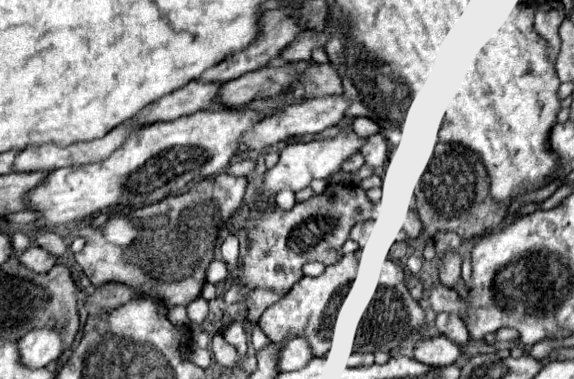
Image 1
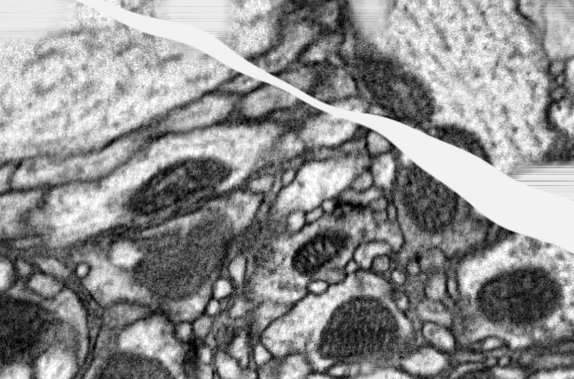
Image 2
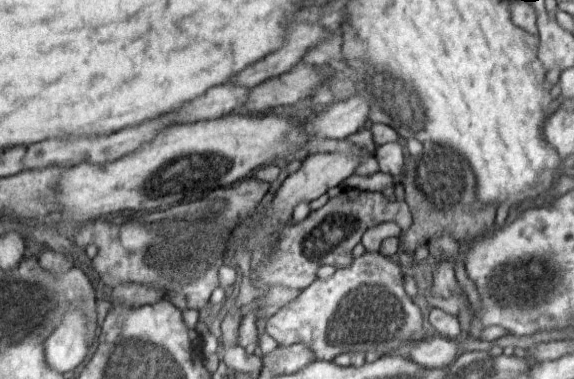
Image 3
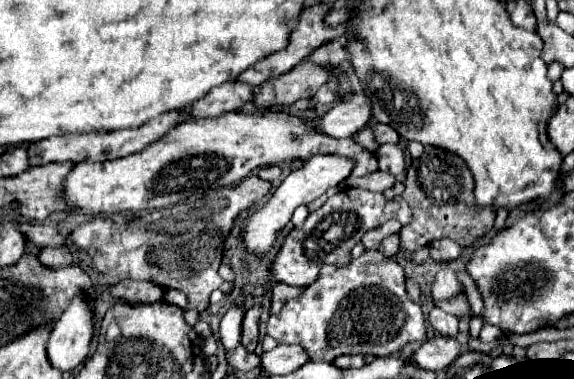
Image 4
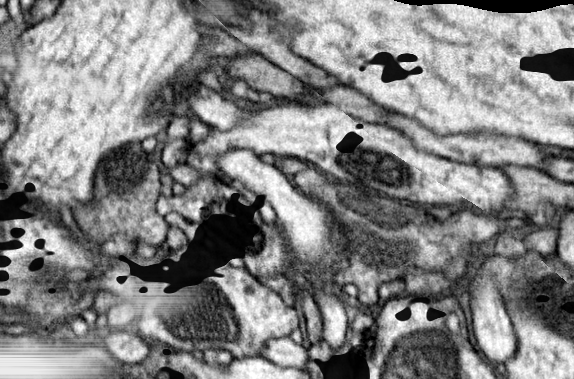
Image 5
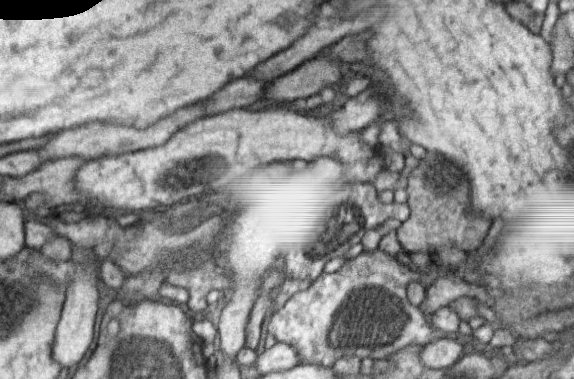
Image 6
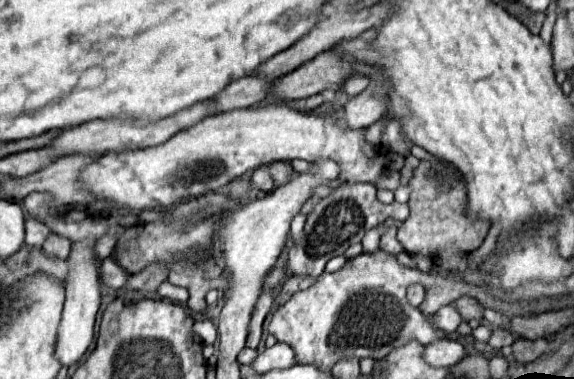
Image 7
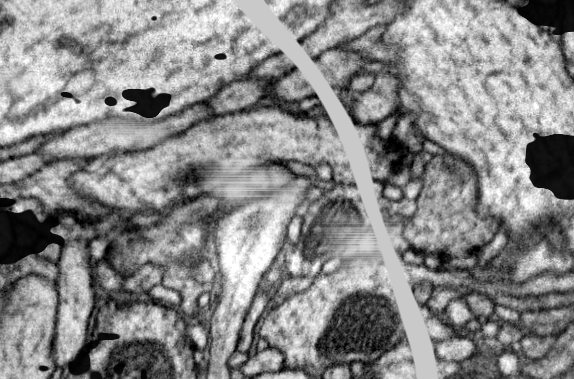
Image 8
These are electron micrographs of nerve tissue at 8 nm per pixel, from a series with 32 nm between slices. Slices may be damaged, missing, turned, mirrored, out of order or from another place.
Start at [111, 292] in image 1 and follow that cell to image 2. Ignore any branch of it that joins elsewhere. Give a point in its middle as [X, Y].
[121, 314]

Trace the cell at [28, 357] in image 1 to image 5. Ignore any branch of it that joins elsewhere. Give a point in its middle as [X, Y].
[492, 331]

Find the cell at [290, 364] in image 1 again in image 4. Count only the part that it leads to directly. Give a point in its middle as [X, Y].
[285, 359]

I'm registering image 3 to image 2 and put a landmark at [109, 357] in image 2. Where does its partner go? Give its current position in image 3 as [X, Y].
[116, 342]

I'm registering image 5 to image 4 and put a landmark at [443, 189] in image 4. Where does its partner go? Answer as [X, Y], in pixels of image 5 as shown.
[122, 183]

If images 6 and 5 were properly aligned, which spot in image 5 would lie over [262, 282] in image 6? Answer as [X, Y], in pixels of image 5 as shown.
[303, 276]

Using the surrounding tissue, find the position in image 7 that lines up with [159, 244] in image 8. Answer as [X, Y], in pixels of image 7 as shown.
[165, 241]

